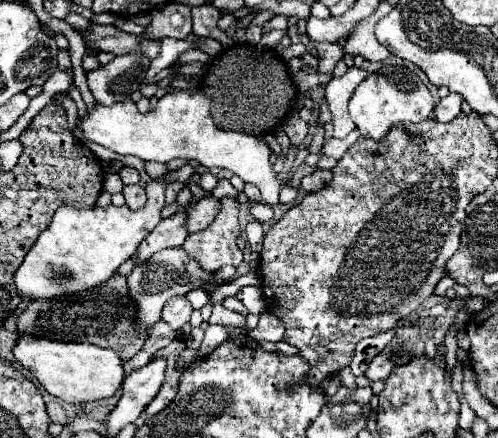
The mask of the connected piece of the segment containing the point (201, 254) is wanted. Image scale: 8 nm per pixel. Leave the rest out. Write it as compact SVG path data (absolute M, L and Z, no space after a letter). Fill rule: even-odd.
M222 197L220 199L220 211L214 217L214 221L198 233L190 233L182 249L204 269L204 271L218 271L224 265L238 267L242 263L242 251L236 245L236 239L240 235L240 223L238 223L238 199L236 197Z

